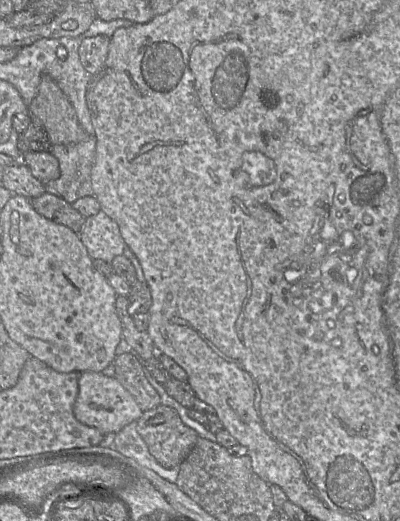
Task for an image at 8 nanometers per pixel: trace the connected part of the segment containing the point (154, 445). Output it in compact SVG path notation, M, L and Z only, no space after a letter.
M162 404L143 412L142 416L137 420L137 432L145 441L150 454L166 469L181 465L200 437L195 430L182 422L173 408Z

